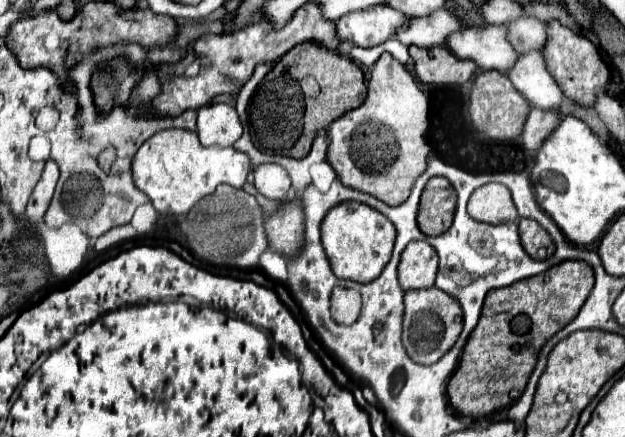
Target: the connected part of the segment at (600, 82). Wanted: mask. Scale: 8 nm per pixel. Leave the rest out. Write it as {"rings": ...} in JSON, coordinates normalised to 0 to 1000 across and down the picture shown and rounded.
{"rings":[[[891,46],[875,50],[875,96],[869,110],[869,128],[875,142],[875,160],[878,169],[888,178],[888,188],[894,192],[894,201],[901,206],[901,215],[930,238],[930,243],[952,243],[952,215],[958,206],[968,206],[974,192],[974,160],[965,146],[955,105],[939,92],[930,78],[920,78],[914,64],[894,55]]]}

